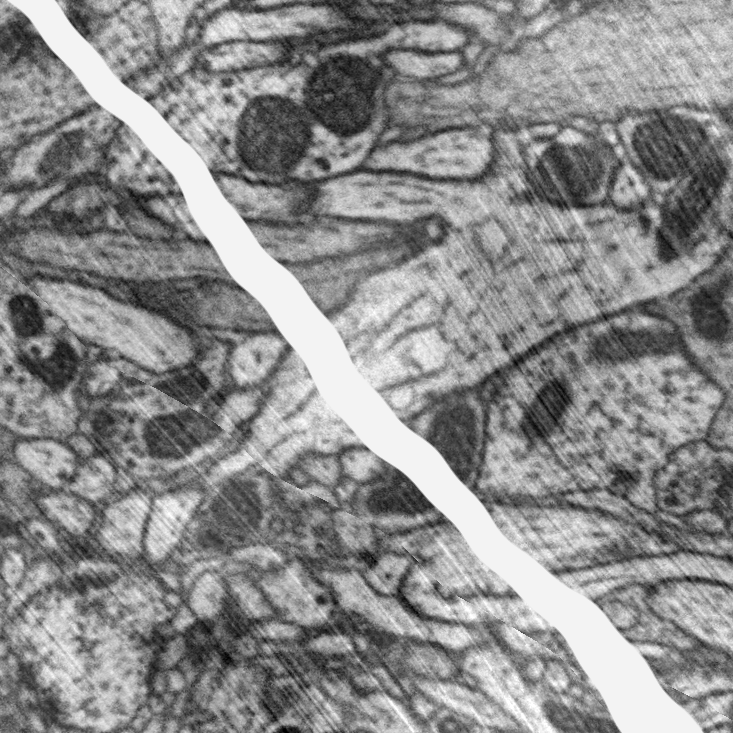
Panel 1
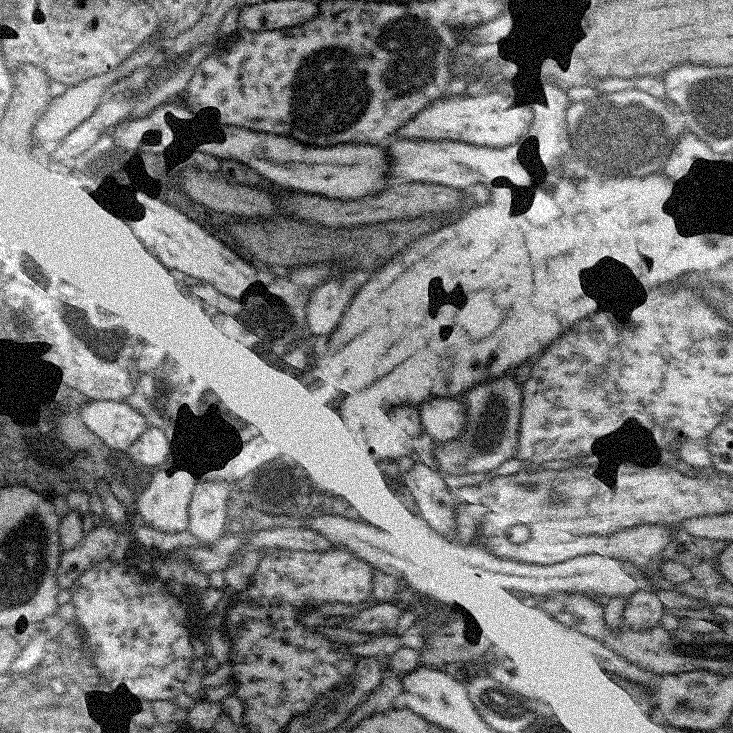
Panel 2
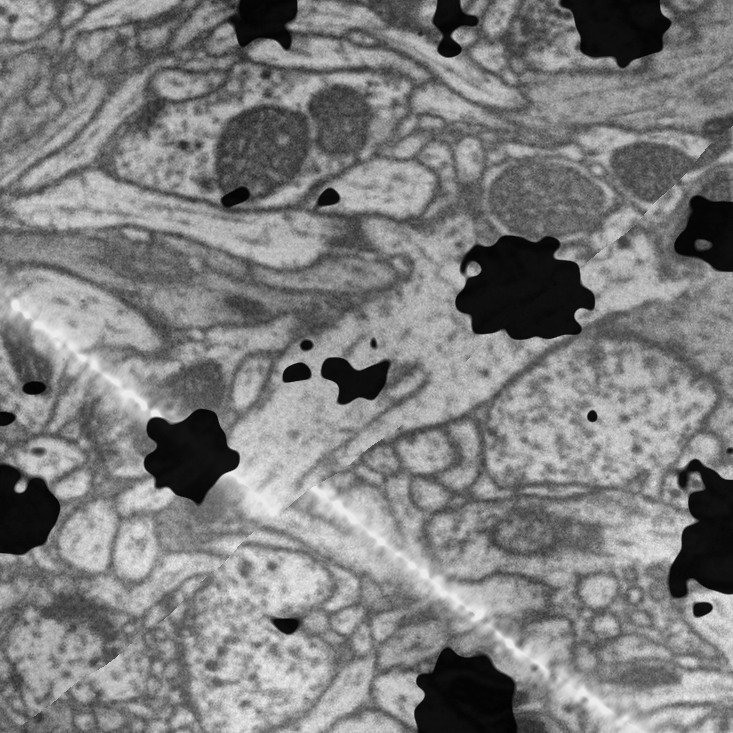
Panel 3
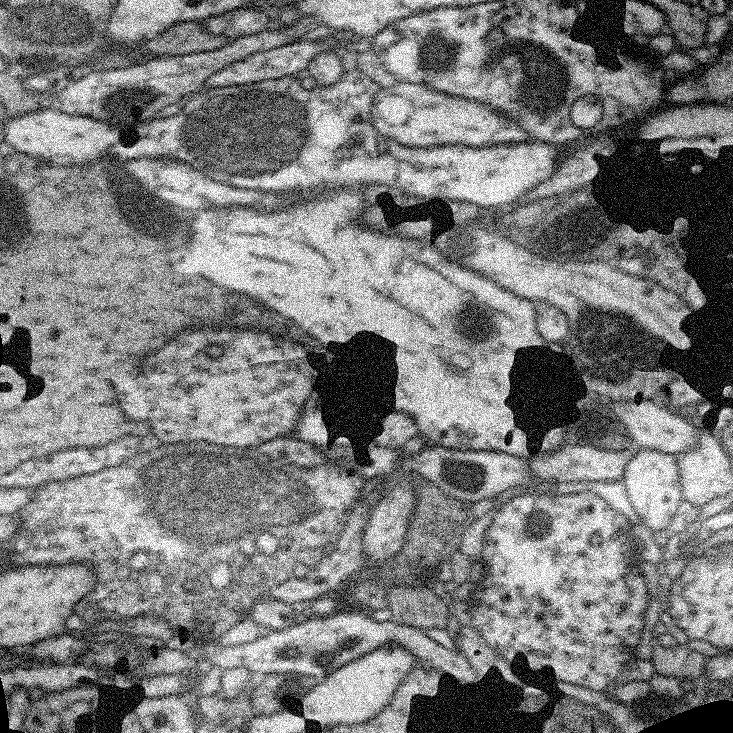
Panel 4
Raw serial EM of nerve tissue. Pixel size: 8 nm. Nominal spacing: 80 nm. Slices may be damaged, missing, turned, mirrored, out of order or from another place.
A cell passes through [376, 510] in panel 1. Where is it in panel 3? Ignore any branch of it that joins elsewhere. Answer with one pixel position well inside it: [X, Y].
[467, 435]

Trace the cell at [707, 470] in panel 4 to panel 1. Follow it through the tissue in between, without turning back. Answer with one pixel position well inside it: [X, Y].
[123, 522]

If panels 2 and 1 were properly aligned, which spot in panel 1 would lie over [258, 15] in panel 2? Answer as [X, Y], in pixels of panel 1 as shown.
[198, 57]

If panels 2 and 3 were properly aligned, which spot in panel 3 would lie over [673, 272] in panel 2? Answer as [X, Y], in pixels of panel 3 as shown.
[642, 299]

